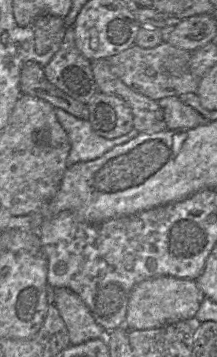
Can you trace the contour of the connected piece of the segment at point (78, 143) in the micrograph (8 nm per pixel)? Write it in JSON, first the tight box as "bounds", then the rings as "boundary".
{"bounds":[55,108,139,167],"boundary":[[[55,108],[55,115],[70,140],[67,167],[78,162],[92,161],[113,147],[128,142],[139,134],[137,130],[132,129],[125,135],[106,139],[93,130],[88,120],[77,118],[60,108]]]}

